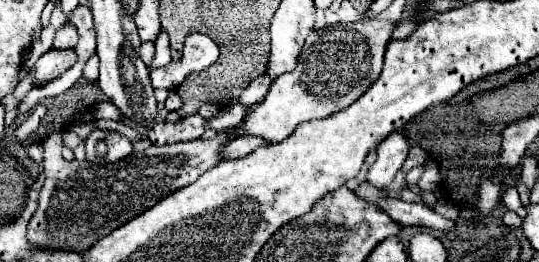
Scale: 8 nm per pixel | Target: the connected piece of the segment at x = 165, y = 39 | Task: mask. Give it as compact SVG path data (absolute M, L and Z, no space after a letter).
M165 32L159 34L155 42L155 58L153 58L153 68L165 66L171 62L171 50L169 50L169 36Z

